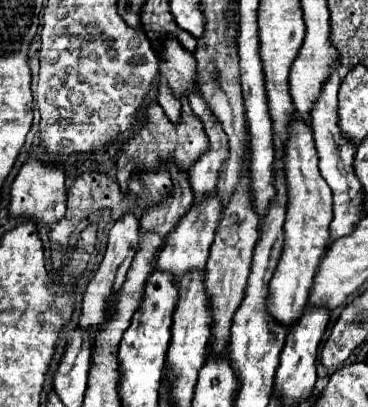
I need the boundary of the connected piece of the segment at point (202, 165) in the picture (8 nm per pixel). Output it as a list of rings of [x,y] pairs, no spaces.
[[[189,91],[187,93],[189,105],[193,115],[197,115],[197,119],[203,123],[205,133],[209,137],[209,149],[207,153],[203,153],[193,167],[189,167],[189,179],[191,179],[191,187],[195,191],[195,199],[199,201],[203,195],[211,193],[217,187],[219,181],[219,167],[223,165],[229,147],[227,147],[227,135],[221,129],[221,123],[217,121],[217,117],[213,115],[213,111],[209,109],[209,105],[205,103],[201,91]]]

